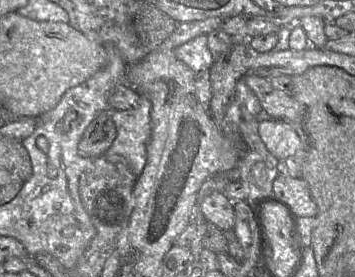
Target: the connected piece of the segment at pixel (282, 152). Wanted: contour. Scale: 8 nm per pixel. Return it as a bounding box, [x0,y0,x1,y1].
[258,119,304,161]

